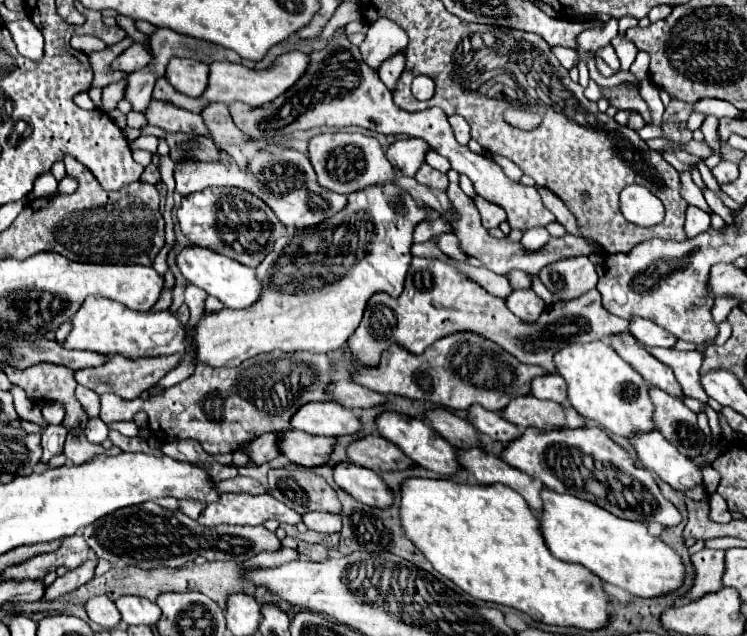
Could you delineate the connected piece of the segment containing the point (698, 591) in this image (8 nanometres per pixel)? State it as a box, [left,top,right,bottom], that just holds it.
[684,548,724,600]

